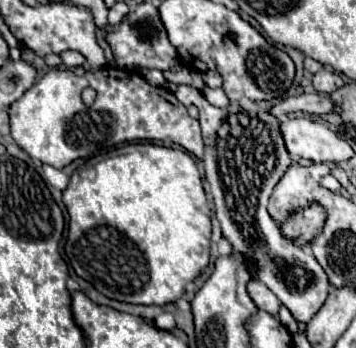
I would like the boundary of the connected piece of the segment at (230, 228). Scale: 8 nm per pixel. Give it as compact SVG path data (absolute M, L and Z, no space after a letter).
M179 85L177 99L186 107L195 105L199 109L205 141L205 177L211 185L215 217L221 221L223 235L231 241L233 251L257 261L255 277L279 297L293 317L299 323L309 323L325 303L331 283L313 253L291 245L267 213L269 195L293 163L277 117L269 111L243 111L239 105L213 107L203 93L191 85Z

